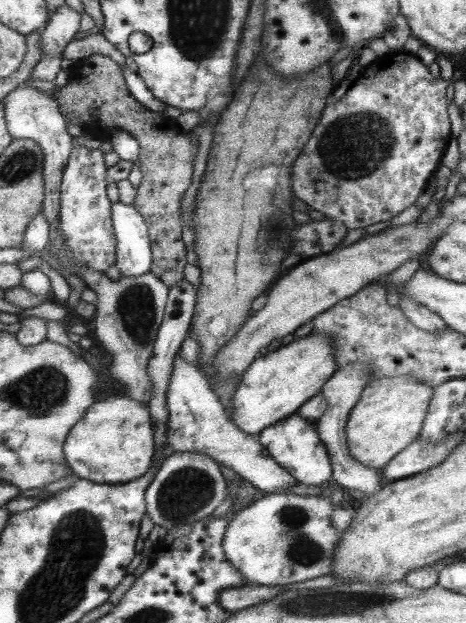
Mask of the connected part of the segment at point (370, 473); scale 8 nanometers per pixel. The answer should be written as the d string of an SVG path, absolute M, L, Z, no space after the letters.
M354 363L342 370L338 370L332 378L322 386L321 394L324 395L328 405L324 413L314 421L318 435L329 453L329 459L332 461L332 484L341 487L345 492L367 498L380 494L382 486L376 470L366 467L365 464L358 463L357 460L349 454L347 440L345 439L345 425L349 421L350 410L357 405L361 399L362 390L372 380L372 375L363 367L362 363Z

